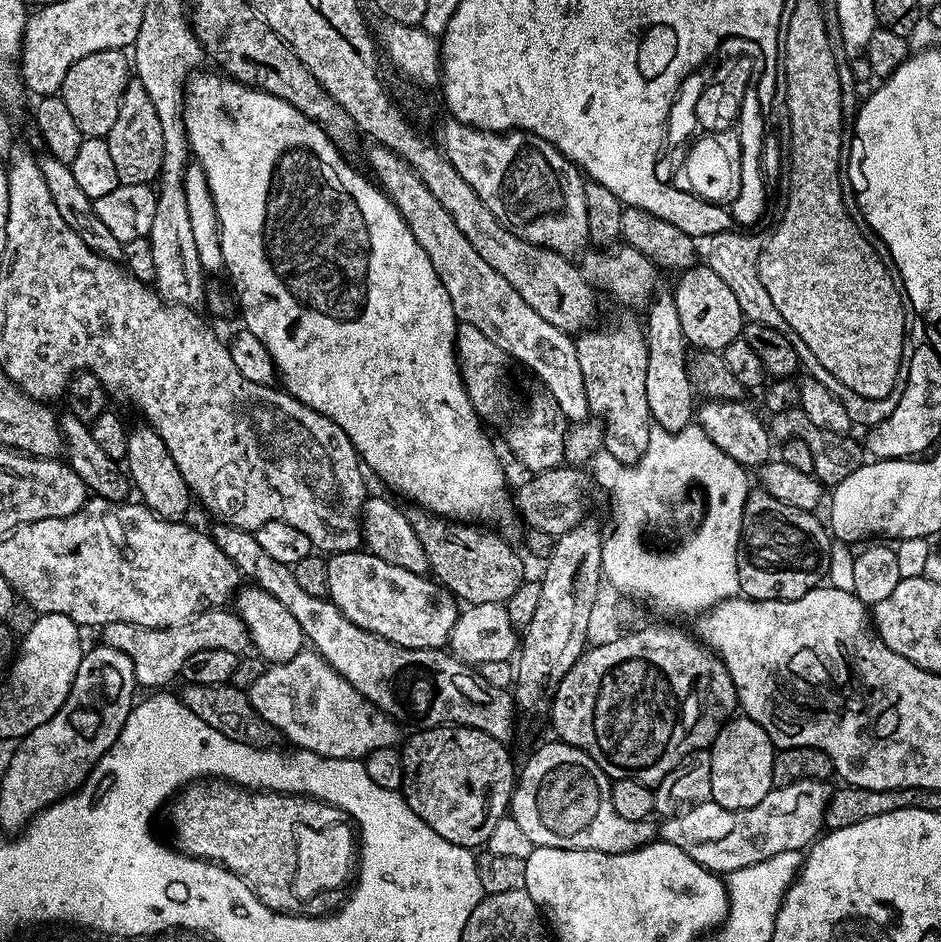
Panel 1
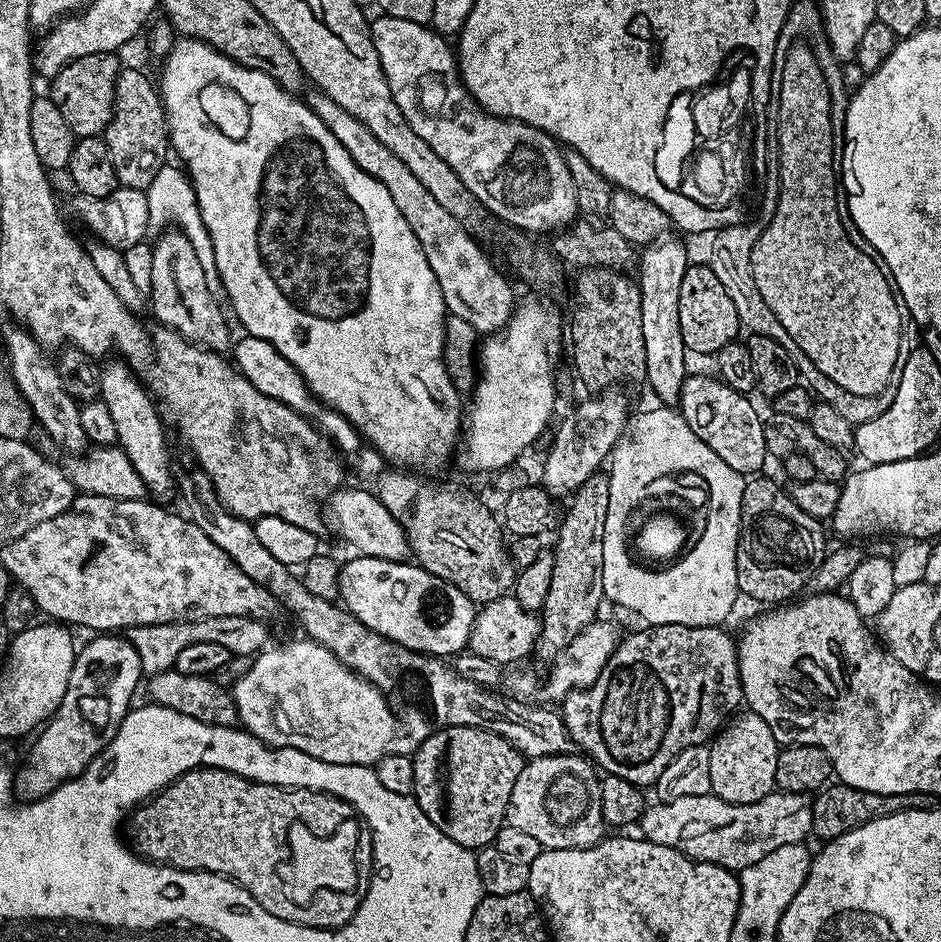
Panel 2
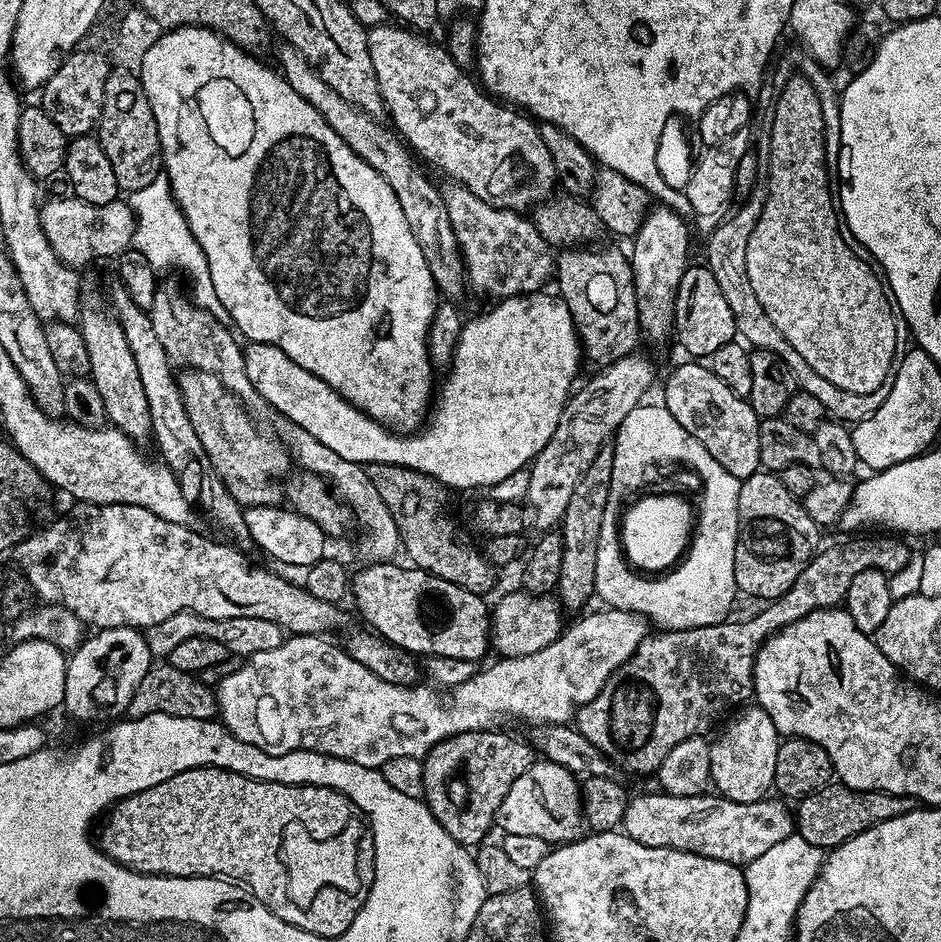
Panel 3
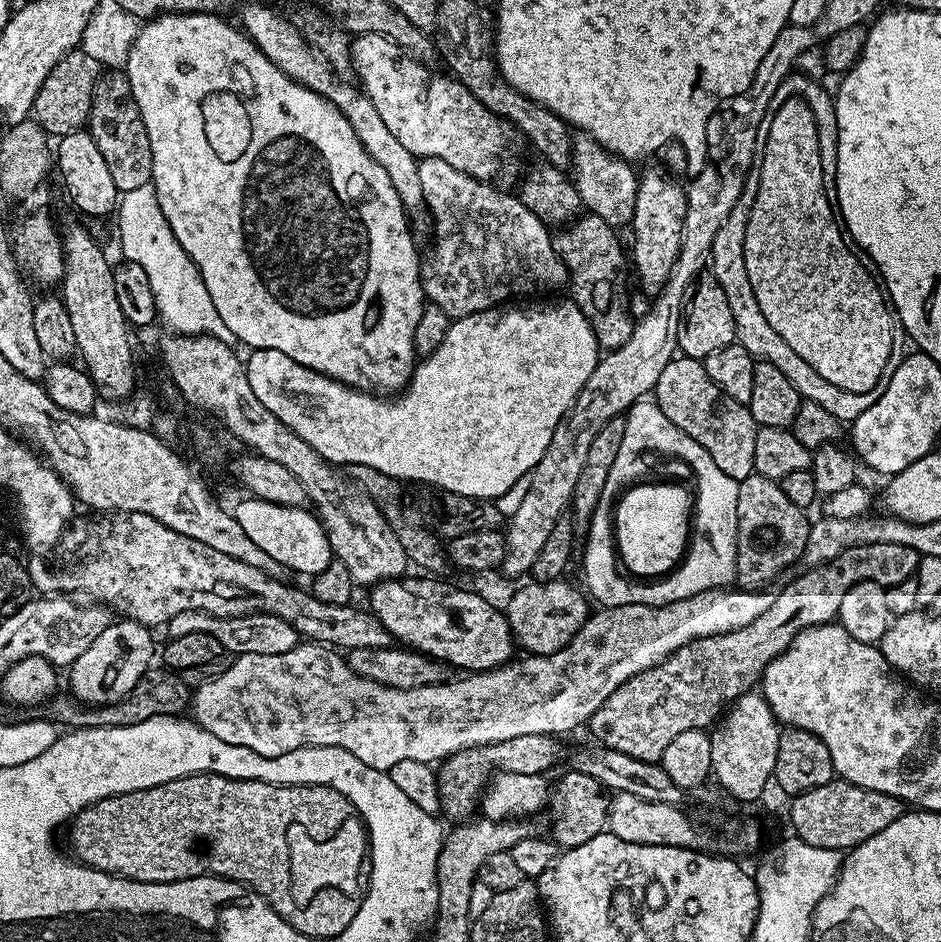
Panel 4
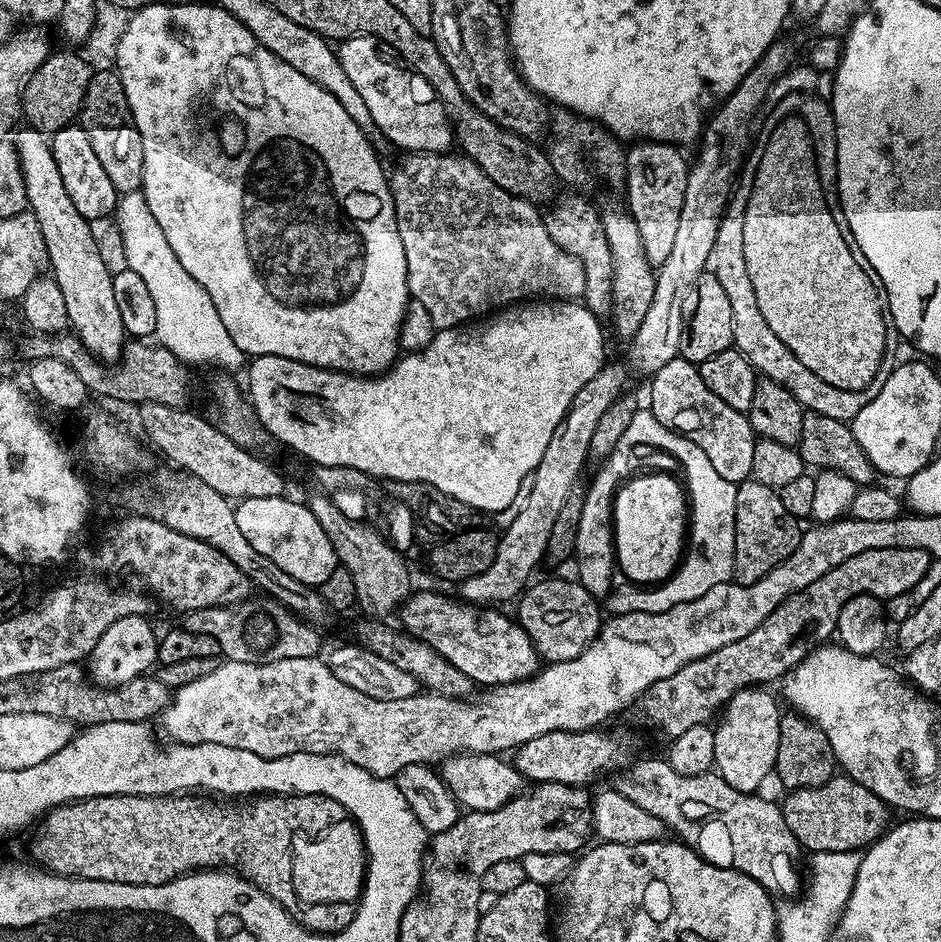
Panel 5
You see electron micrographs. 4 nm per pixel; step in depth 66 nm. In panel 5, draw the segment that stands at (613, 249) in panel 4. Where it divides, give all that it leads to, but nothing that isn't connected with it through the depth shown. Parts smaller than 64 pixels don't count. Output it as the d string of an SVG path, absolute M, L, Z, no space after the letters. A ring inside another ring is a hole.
M568 196L557 208L543 213L546 234L566 254L578 258L584 267L583 303L598 318L604 318L612 310L612 259L610 258L610 242L606 242L606 234L602 230L601 209L596 209L584 196Z

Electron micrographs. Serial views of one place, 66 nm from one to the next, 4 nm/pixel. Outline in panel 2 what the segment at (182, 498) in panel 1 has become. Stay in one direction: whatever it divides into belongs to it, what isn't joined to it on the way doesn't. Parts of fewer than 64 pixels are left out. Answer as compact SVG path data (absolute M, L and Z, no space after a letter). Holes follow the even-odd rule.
M119 363L103 365L99 399L104 401L106 410L110 410L110 415L114 417L114 426L118 429L118 447L133 464L147 491L153 497L168 496L174 492L174 472L172 476L172 456L168 453L168 440L164 437L165 421L161 409L140 377L127 363Z

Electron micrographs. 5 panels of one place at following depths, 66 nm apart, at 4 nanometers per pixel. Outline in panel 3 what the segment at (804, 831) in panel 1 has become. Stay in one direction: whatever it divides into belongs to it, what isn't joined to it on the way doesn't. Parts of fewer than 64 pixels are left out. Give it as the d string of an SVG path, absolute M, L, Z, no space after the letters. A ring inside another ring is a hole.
M653 790L645 796L633 795L629 799L622 831L625 836L634 838L634 842L642 842L642 846L673 848L743 866L766 854L766 850L782 842L782 838L793 835L793 809L787 808L783 799L770 799L734 802L719 794L669 796Z

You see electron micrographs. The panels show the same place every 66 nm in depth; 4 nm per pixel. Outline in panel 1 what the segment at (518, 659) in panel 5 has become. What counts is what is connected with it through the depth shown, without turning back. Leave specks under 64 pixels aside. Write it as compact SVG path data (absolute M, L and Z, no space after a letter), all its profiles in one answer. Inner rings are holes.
M367 550L337 552L329 555L327 562L330 574L327 599L350 622L362 626L362 630L370 630L407 648L444 648L451 641L461 609L456 597L443 584L402 570L402 566L394 566Z

